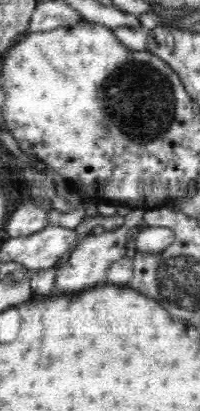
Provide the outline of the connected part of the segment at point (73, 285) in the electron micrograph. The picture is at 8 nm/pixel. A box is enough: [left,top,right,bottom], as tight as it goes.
[56,208,146,291]

